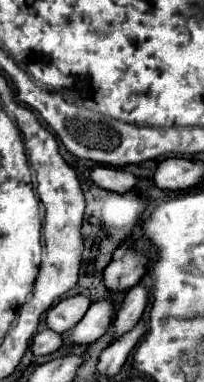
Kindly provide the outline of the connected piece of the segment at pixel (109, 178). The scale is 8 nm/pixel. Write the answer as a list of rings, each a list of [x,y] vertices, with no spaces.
[[[96,167],[96,169],[92,169],[92,173],[90,173],[90,179],[98,185],[98,187],[102,187],[102,189],[108,189],[108,191],[114,191],[114,193],[128,193],[136,183],[138,183],[138,179],[132,175],[132,173],[128,173],[128,171],[122,171],[122,169],[114,169],[114,167]]]

